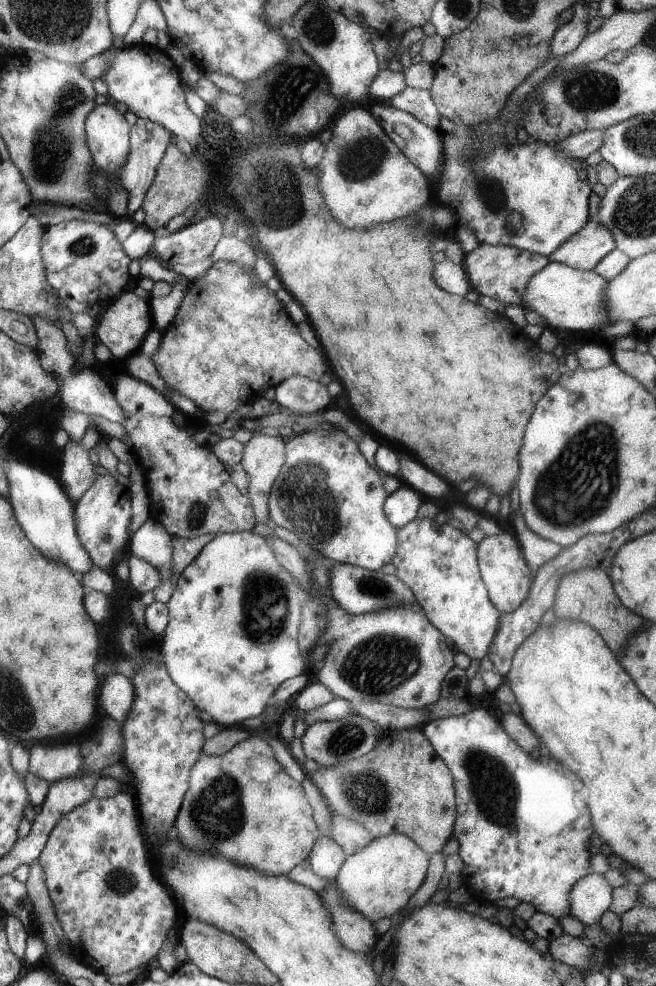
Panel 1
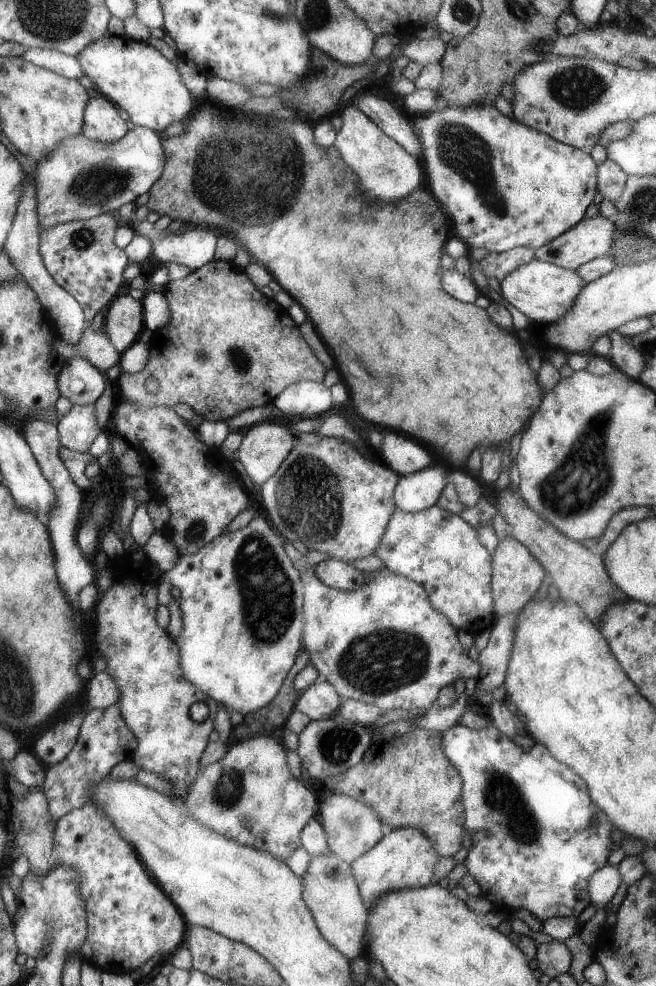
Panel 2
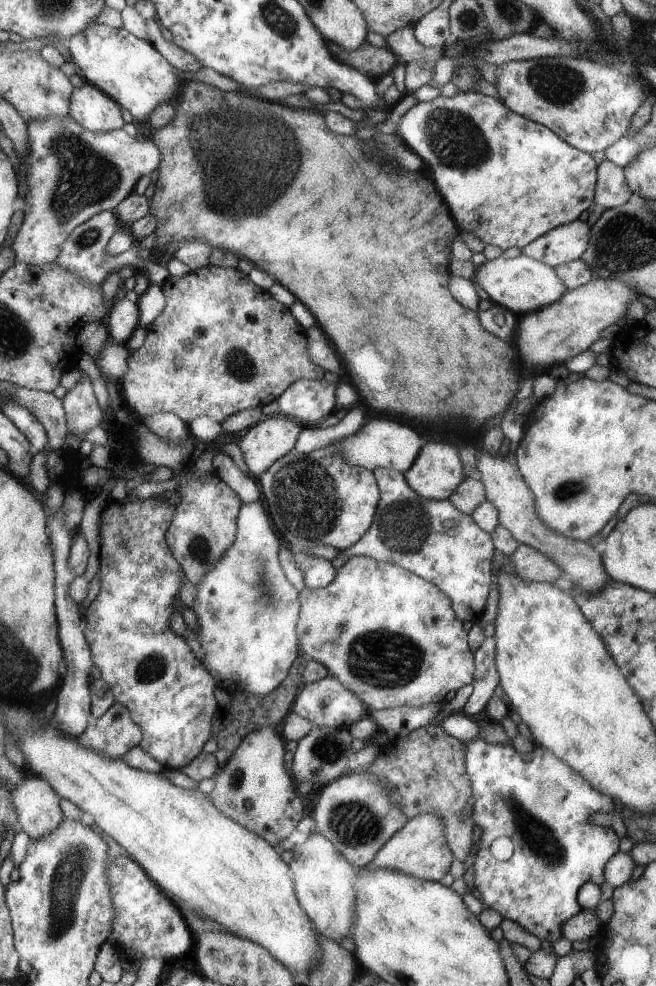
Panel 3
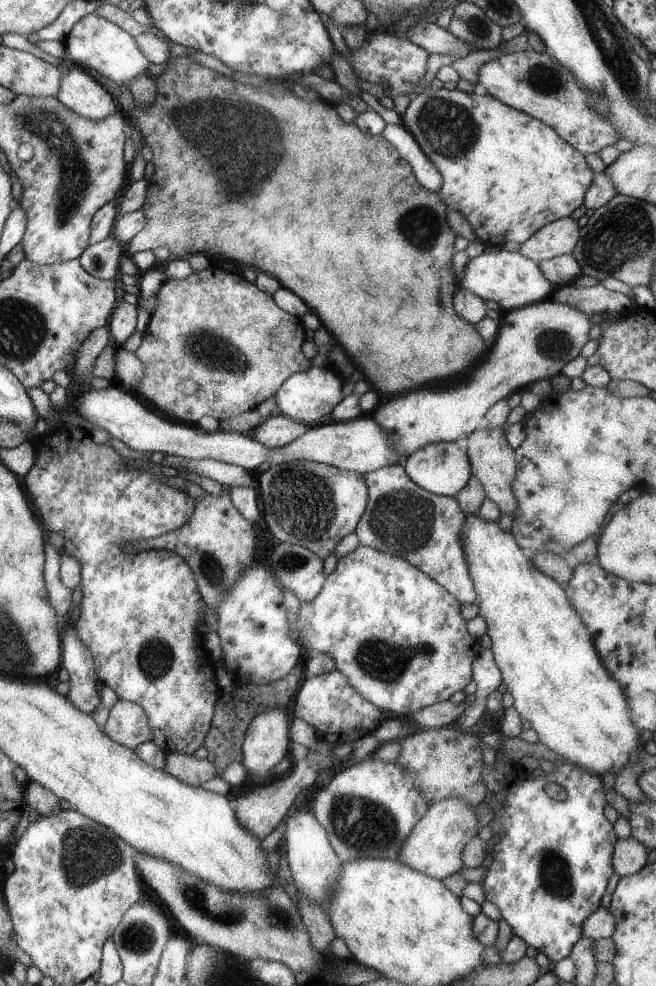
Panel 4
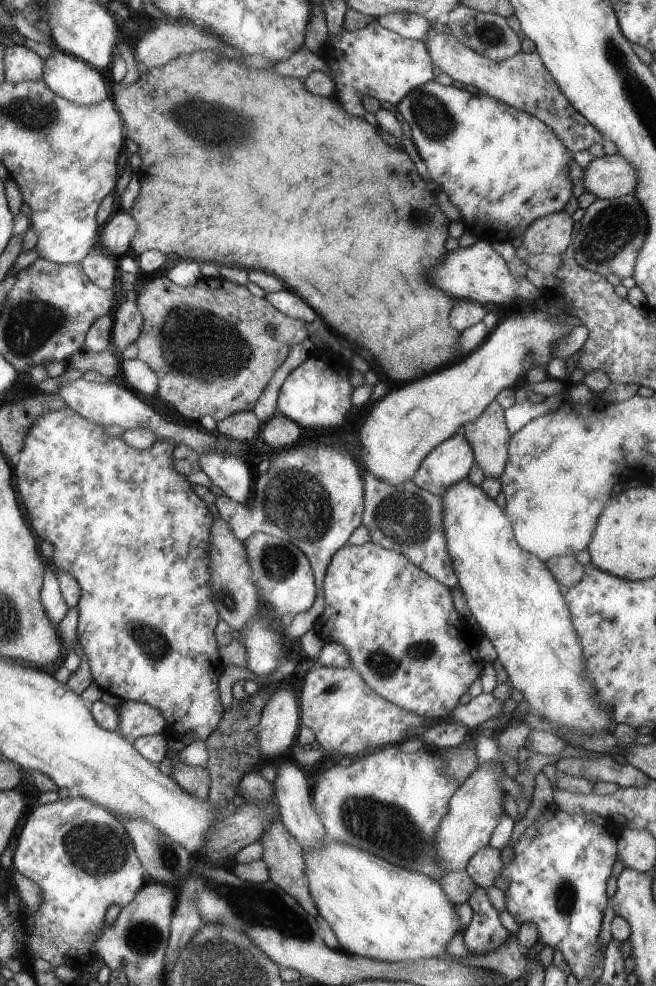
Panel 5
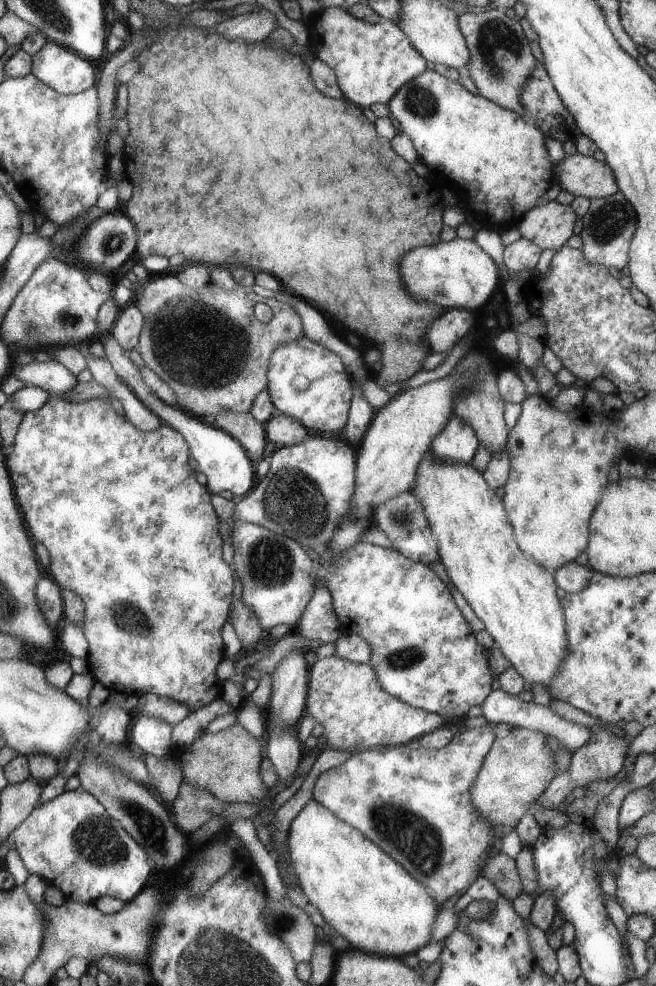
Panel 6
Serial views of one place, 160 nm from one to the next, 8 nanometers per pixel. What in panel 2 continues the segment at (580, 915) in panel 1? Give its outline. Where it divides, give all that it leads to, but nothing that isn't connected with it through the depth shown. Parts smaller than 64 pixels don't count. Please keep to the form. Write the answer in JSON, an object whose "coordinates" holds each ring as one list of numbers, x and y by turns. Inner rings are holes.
{"coordinates":[[606,864,597,872,594,872,588,880,588,900,590,906,596,910,604,909,610,904,613,896,616,894,620,884,622,883,622,876,618,872,617,865]]}

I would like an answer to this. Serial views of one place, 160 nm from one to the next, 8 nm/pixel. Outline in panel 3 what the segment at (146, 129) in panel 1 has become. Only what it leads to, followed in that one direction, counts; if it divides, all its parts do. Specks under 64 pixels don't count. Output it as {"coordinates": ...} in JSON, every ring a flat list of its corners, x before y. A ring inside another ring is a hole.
{"coordinates":[[71,116,42,120,41,123,27,122,28,144,28,194,22,200,24,219,22,227,14,240,15,260,30,265,43,266,59,259,68,236,77,227,84,225,92,216,103,211,113,211,128,196,132,195,134,184,140,176,150,176,162,163,162,152,150,140,136,140,126,136,123,129,110,132,88,132,75,122]]}

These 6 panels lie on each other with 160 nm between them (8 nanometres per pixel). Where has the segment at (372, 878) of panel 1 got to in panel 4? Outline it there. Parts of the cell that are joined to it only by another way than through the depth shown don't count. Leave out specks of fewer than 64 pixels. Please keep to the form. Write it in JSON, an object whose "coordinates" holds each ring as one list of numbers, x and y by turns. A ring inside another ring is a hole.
{"coordinates":[[460,798,440,800,430,806,427,815,412,828,396,861,442,881,446,876,462,869,464,848,478,835,478,814,476,808,468,806]]}

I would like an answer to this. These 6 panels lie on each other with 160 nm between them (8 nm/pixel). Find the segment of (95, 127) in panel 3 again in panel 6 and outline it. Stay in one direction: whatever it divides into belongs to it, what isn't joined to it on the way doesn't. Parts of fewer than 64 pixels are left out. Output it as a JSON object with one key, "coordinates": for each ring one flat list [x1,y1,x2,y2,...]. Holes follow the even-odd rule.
{"coordinates":[[53,41,47,43,33,56,32,72,44,84,65,95,75,95,96,84,94,66,80,58,78,53,58,48]]}

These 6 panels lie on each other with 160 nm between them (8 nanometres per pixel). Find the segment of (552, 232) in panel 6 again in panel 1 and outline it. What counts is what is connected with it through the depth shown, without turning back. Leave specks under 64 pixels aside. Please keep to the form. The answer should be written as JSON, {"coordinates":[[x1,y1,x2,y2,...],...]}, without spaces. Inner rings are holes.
{"coordinates":[[589,221,580,232,562,244,556,252,548,256,549,262,566,264,570,268,593,271,615,246,614,236,604,224]]}

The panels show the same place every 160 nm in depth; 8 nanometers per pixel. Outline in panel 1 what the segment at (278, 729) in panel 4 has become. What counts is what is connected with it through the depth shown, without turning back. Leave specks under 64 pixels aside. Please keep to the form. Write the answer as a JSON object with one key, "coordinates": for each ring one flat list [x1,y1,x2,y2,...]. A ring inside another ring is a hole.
{"coordinates":[[256,735,246,738,244,742,236,744,231,750,228,750,228,752,222,755,207,756,204,754,204,756,200,756,199,763,192,768,190,790,187,792,187,795,184,796,182,811,179,814,179,820,175,824,174,832,180,840,180,844,184,844,184,848,190,850,190,852,192,852,194,848,198,848,198,852,200,852,200,850,212,850,212,852,216,852,216,854,226,856,228,860,234,860,234,862,242,864,244,868,252,868,255,869,256,872,274,876,288,875,292,871,292,868,298,866,302,860,310,857,312,848,315,848,316,840,318,840,321,835,313,818,312,806,308,804,306,794,304,794,301,784,296,782,296,780,292,780,292,778,282,770,282,766,274,760,274,752,272,752,270,744]]}

